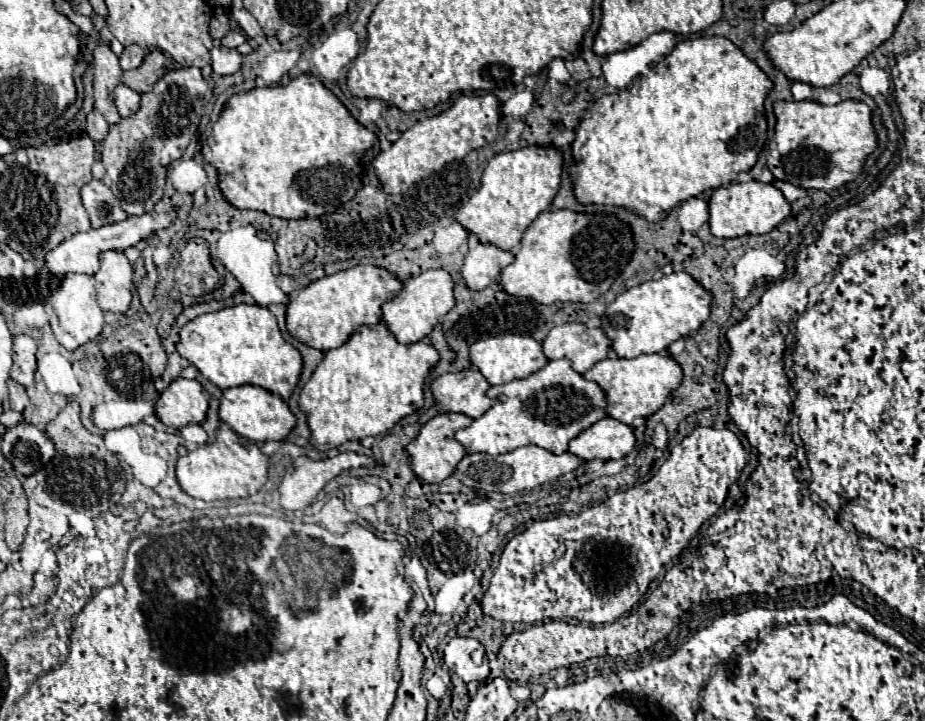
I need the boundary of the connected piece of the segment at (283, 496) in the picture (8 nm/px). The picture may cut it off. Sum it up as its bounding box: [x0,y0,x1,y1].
[280,452,378,510]

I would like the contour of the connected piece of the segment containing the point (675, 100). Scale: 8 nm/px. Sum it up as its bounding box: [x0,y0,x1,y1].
[570,36,772,222]

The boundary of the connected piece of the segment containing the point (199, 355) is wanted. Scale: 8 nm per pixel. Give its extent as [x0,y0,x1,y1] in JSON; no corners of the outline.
[176,304,302,400]

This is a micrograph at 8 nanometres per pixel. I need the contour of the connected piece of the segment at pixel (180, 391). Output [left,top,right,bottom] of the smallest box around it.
[156,378,210,428]

